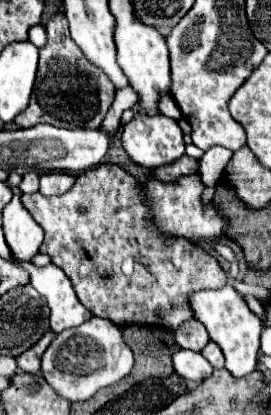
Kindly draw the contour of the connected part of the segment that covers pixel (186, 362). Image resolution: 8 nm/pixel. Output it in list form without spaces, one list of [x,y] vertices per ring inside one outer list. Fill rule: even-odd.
[[[176,351],[172,355],[174,361],[174,371],[194,383],[204,381],[206,377],[212,375],[212,365],[198,353],[198,351]]]

